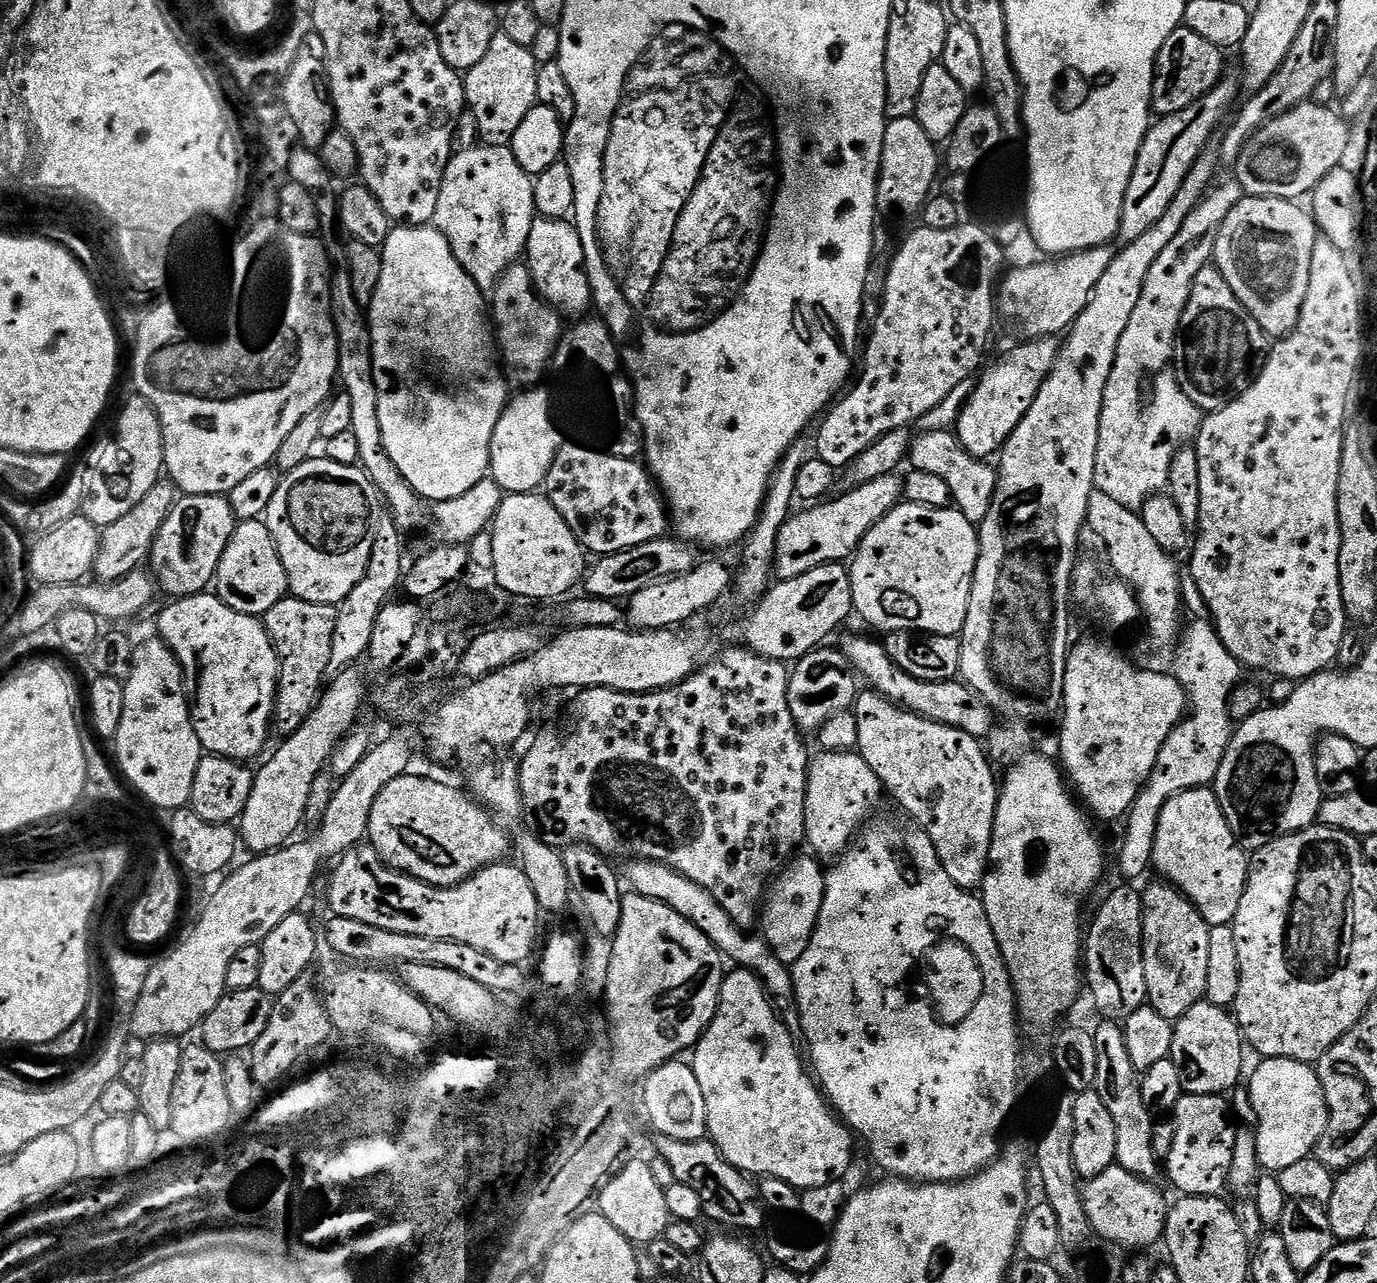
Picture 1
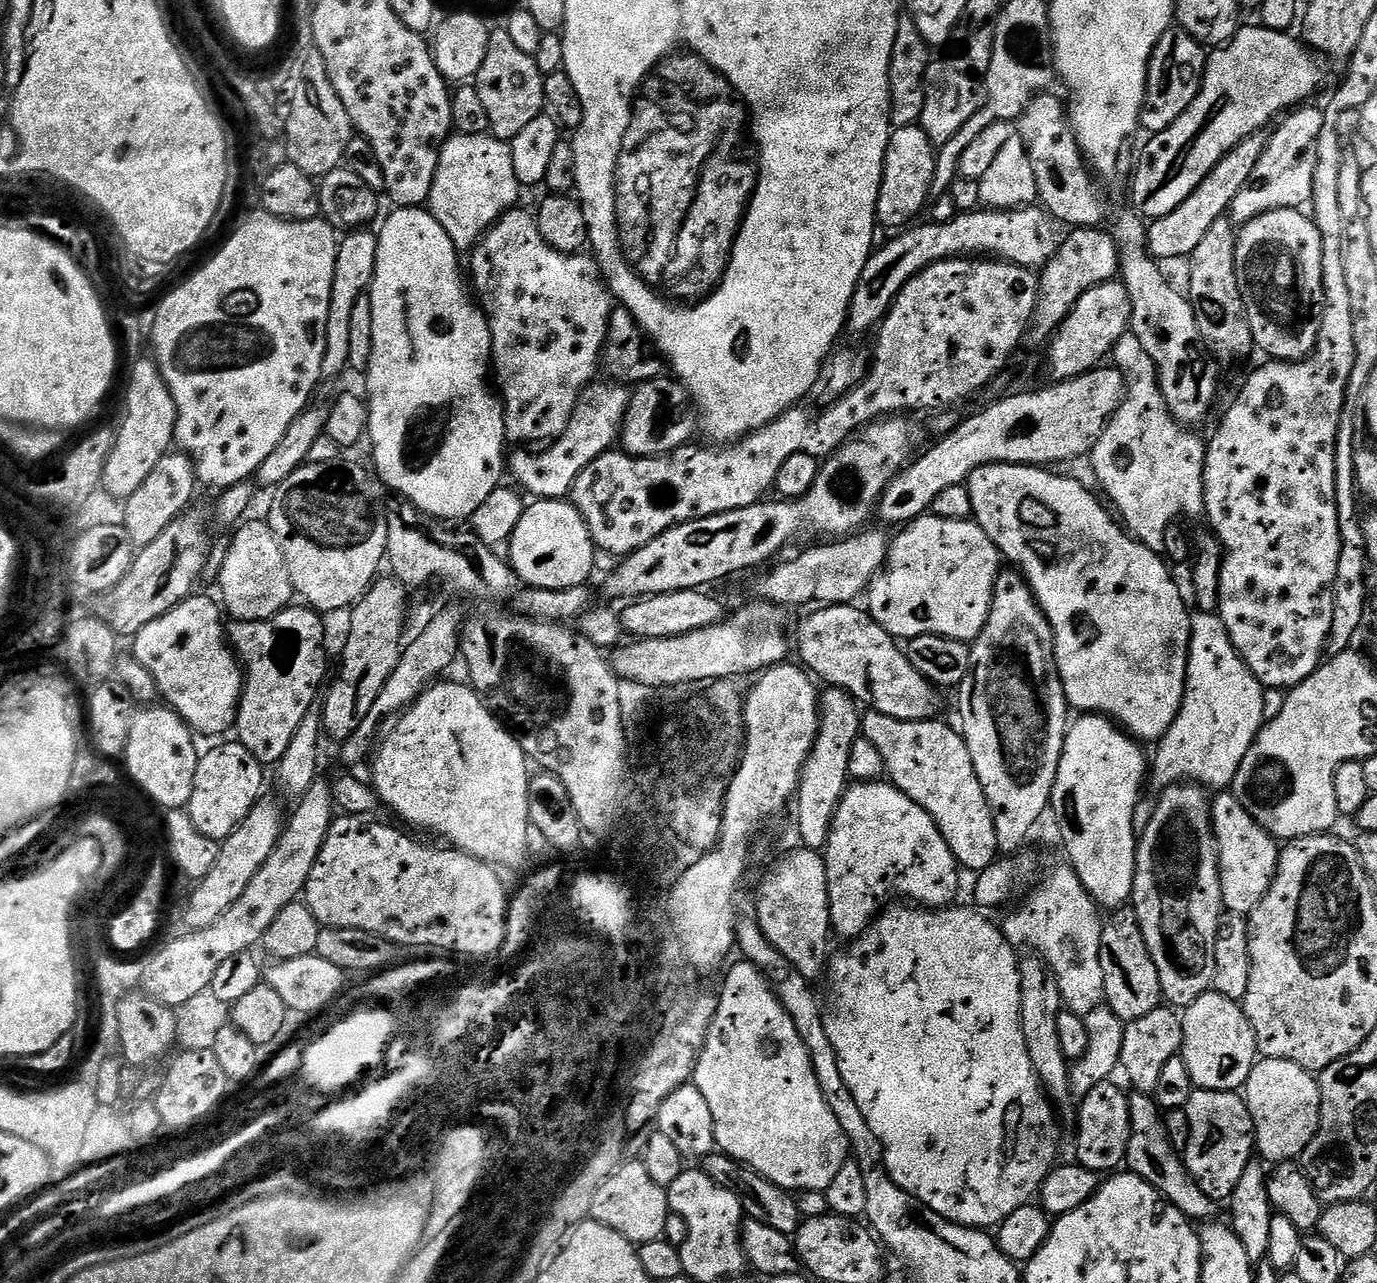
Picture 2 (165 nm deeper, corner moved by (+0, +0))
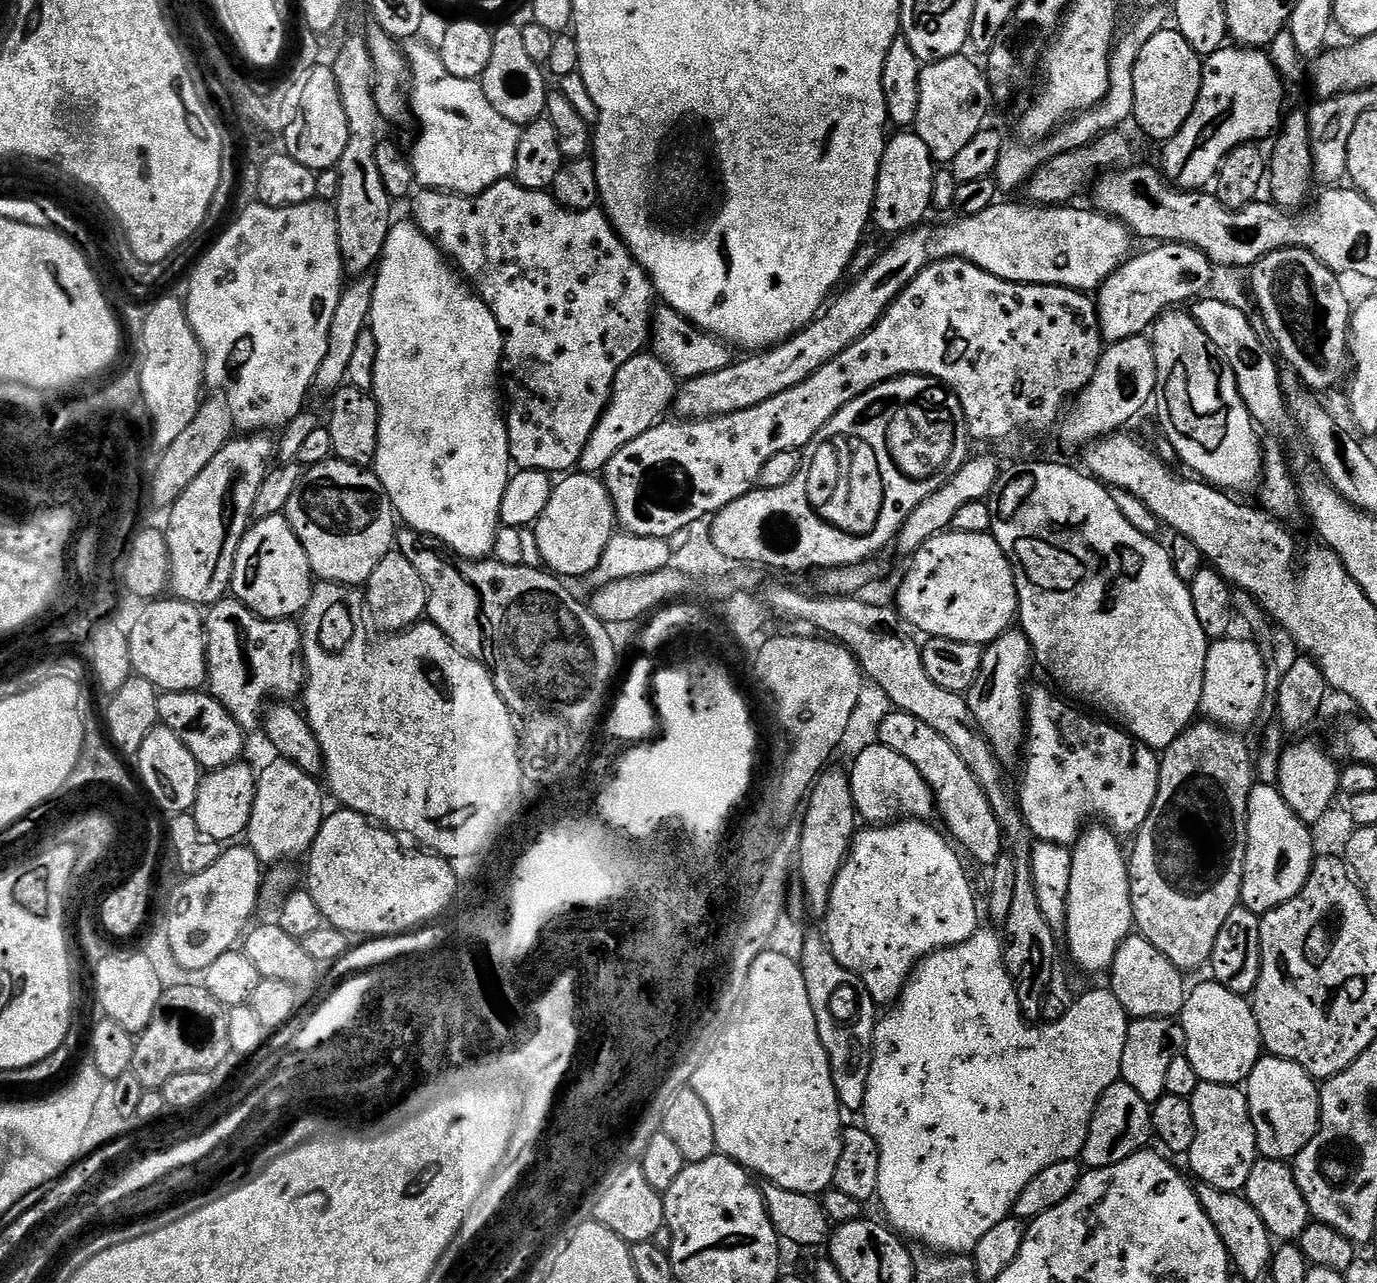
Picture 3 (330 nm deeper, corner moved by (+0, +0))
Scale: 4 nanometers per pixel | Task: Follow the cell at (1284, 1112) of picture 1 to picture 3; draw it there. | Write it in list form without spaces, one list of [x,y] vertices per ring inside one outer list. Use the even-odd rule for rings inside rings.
[[[1265,1055],[1248,1075],[1246,1095],[1261,1157],[1291,1161],[1320,1128],[1320,1088],[1313,1076],[1294,1062]]]

